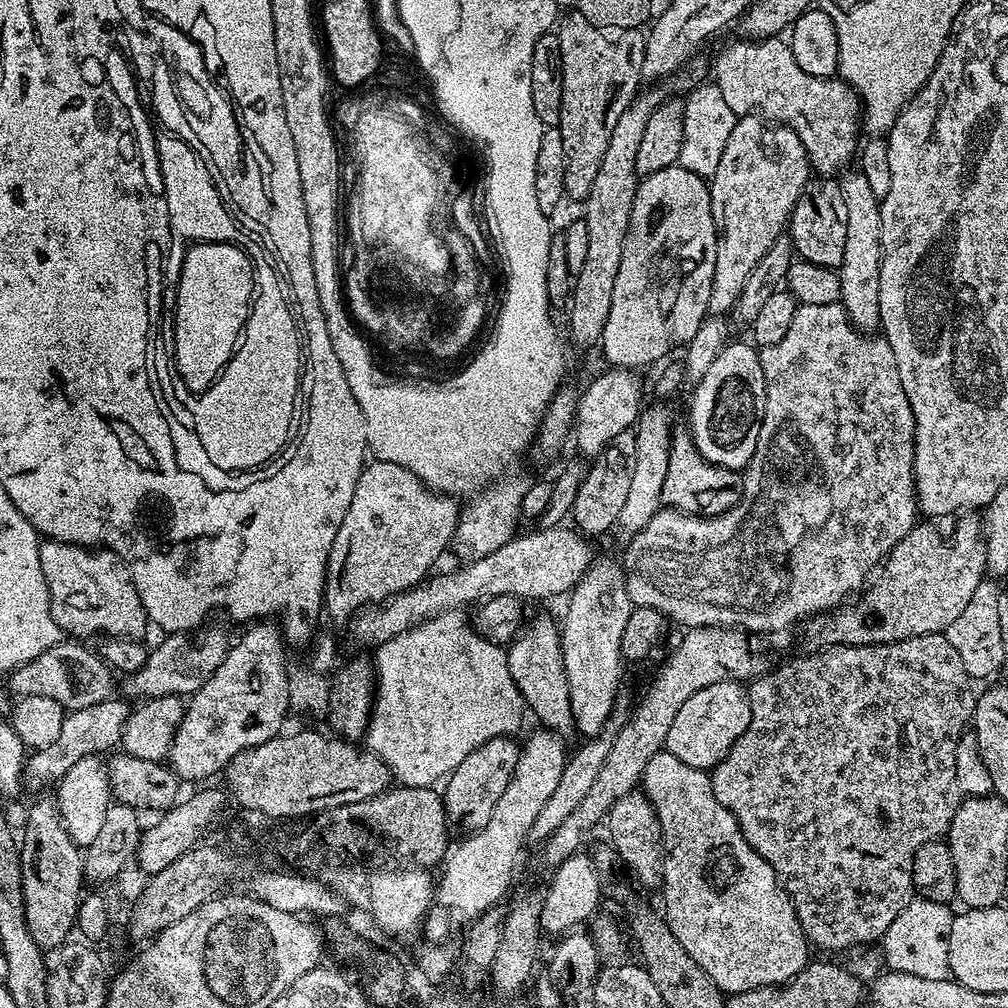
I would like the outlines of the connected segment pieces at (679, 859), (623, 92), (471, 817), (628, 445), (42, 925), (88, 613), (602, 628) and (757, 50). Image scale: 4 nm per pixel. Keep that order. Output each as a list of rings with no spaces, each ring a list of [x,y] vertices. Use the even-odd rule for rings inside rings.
[[[662,750],[658,754],[654,754],[654,758],[650,758],[650,762],[646,762],[642,791],[644,797],[654,806],[654,810],[658,814],[658,822],[662,826],[662,838],[664,839],[664,850],[666,853],[662,861],[662,893],[664,892],[662,915],[668,921],[670,930],[678,942],[682,944],[686,954],[705,971],[705,974],[717,984],[724,994],[745,992],[755,988],[771,988],[793,980],[810,963],[810,956],[808,956],[810,941],[805,936],[802,926],[796,917],[794,906],[790,902],[786,890],[780,885],[780,880],[774,874],[770,862],[766,862],[766,858],[762,858],[753,850],[750,842],[746,842],[746,838],[742,834],[734,814],[730,814],[730,810],[726,810],[726,806],[722,806],[722,802],[718,802],[718,798],[714,798],[714,786],[712,785],[711,775],[703,768],[686,766],[686,762],[682,762],[682,758],[674,758],[674,754],[670,754],[667,750]]]
[[[578,10],[559,21],[555,29],[560,47],[560,81],[562,82],[562,110],[558,125],[565,158],[564,195],[570,201],[587,200],[594,178],[602,167],[606,146],[618,118],[642,88],[642,58],[645,33],[640,28],[618,28],[611,32],[591,24]]]
[[[512,738],[491,740],[489,744],[484,744],[478,750],[474,750],[474,754],[466,754],[463,762],[447,777],[443,785],[445,788],[442,788],[444,813],[448,815],[449,821],[456,823],[457,820],[465,828],[463,830],[465,833],[474,834],[479,828],[486,826],[486,822],[490,822],[490,814],[494,814],[494,806],[498,806],[498,798],[502,798],[506,786],[510,786],[510,778],[514,774],[514,766],[518,766],[521,750],[521,745],[515,744],[514,741],[515,739]]]
[[[629,430],[618,434],[587,465],[584,481],[574,498],[574,506],[570,513],[575,527],[585,537],[600,536],[603,532],[616,528],[618,514],[622,514],[622,506],[626,502],[626,494],[630,491],[630,481],[634,474],[635,431]],[[592,464],[592,465],[591,465]]]
[[[48,796],[42,797],[28,812],[28,821],[24,824],[24,841],[21,844],[19,841],[18,844],[18,875],[22,882],[24,917],[30,938],[45,950],[59,947],[73,935],[86,881],[81,845],[75,844],[70,838],[64,825],[64,817],[60,814],[59,803],[53,797],[52,800]]]
[[[45,539],[40,545],[40,561],[42,574],[46,578],[48,597],[50,598],[50,614],[59,626],[61,633],[72,638],[88,638],[84,636],[124,637],[130,640],[143,641],[144,631],[149,622],[146,610],[142,606],[142,598],[138,598],[138,590],[132,581],[132,571],[124,563],[122,557],[115,552],[97,550],[82,544],[67,544],[57,540]]]
[[[597,559],[567,600],[568,609],[560,628],[560,645],[570,685],[571,713],[575,718],[575,729],[581,731],[583,737],[593,738],[604,729],[618,697],[622,674],[620,643],[634,607],[624,581],[623,567],[617,561],[615,564],[612,560]]]
[[[740,38],[737,44],[722,49],[716,56],[714,83],[718,90],[722,90],[722,98],[726,102],[726,106],[730,110],[734,110],[736,117],[755,114],[769,122],[792,128],[794,134],[798,134],[798,138],[806,150],[809,165],[815,171],[817,168],[820,171],[817,173],[821,177],[835,177],[851,165],[848,164],[851,160],[853,163],[858,152],[856,128],[858,132],[858,121],[862,116],[860,97],[849,84],[845,84],[839,78],[814,77],[812,74],[806,74],[800,70],[795,58],[792,57],[789,45],[783,39],[769,38],[749,42],[747,39]]]

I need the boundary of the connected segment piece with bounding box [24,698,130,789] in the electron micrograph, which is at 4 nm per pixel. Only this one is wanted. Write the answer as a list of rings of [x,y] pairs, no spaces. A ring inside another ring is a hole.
[[[109,698],[95,704],[86,706],[86,710],[68,712],[62,724],[62,734],[58,734],[58,742],[45,748],[37,748],[27,757],[24,769],[24,779],[27,787],[40,788],[43,784],[58,782],[74,766],[74,762],[82,762],[82,758],[97,754],[111,753],[112,747],[119,745],[124,739],[124,727],[128,721],[130,704],[127,699]]]

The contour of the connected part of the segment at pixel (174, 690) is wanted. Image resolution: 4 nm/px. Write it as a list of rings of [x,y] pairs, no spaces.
[[[207,628],[203,629],[204,636],[182,632],[168,634],[164,641],[149,651],[148,663],[144,668],[123,677],[123,695],[132,702],[153,696],[191,697],[202,686],[202,682],[206,682],[206,678],[210,678],[210,674],[222,666],[230,647],[230,639],[222,629]]]

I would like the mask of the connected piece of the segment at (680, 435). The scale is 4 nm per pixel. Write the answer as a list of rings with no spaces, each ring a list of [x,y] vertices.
[[[673,431],[670,446],[670,467],[666,470],[666,483],[662,486],[662,501],[667,507],[689,516],[721,516],[740,501],[744,492],[741,473],[734,468],[723,468],[706,462],[694,446],[691,431]]]

